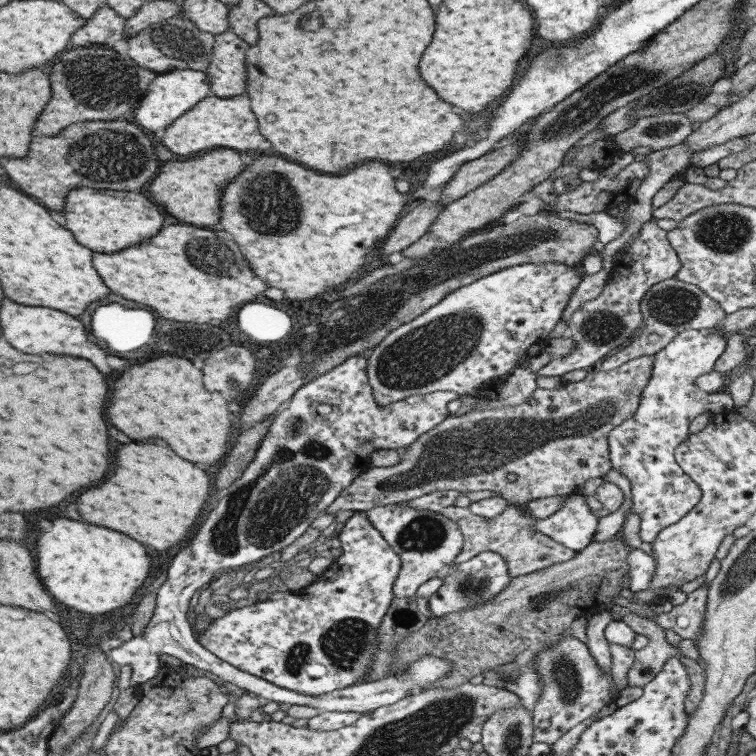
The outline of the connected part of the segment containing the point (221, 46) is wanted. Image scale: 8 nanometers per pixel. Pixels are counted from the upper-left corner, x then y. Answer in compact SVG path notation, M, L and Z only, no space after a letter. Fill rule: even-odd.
M231 30L213 37L212 56L205 70L212 94L220 98L246 94L244 56L250 45Z

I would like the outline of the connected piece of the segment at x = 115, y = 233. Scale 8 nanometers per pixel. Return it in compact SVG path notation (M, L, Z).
M94 187L73 188L65 198L62 214L66 217L66 227L74 235L78 243L90 248L93 252L118 252L122 248L134 246L138 242L147 241L146 238L154 236L164 224L164 216L158 210L157 204L152 203L142 193L137 191L105 191Z

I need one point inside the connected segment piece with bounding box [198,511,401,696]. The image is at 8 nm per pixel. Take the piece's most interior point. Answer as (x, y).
(315, 640)

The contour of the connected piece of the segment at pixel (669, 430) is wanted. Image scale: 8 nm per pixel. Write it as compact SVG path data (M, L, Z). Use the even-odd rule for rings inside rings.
M694 329L685 330L680 334L677 334L677 337L668 344L668 346L659 350L655 355L653 355L653 369L647 382L647 385L643 388L640 402L638 408L636 409L635 415L628 418L628 420L622 421L620 425L616 425L610 432L608 437L609 444L609 455L611 460L611 466L619 470L626 478L629 480L632 486L632 508L628 511L635 512L641 518L641 525L639 530L640 540L642 542L648 542L648 544L653 543L656 535L667 526L675 525L683 516L686 516L692 508L698 504L698 501L701 499L701 488L696 485L691 478L678 466L678 463L675 461L675 448L679 447L690 435L689 434L689 426L690 423L697 417L700 416L703 412L710 410L713 414L720 413L726 408L730 408L732 406L733 401L729 393L724 392L723 390L718 390L715 393L708 393L706 391L702 391L696 385L694 385L694 379L701 374L708 374L708 372L712 372L714 368L714 363L726 348L728 344L728 336L726 334L722 334L717 332L716 330L708 330L708 331L698 331Z

